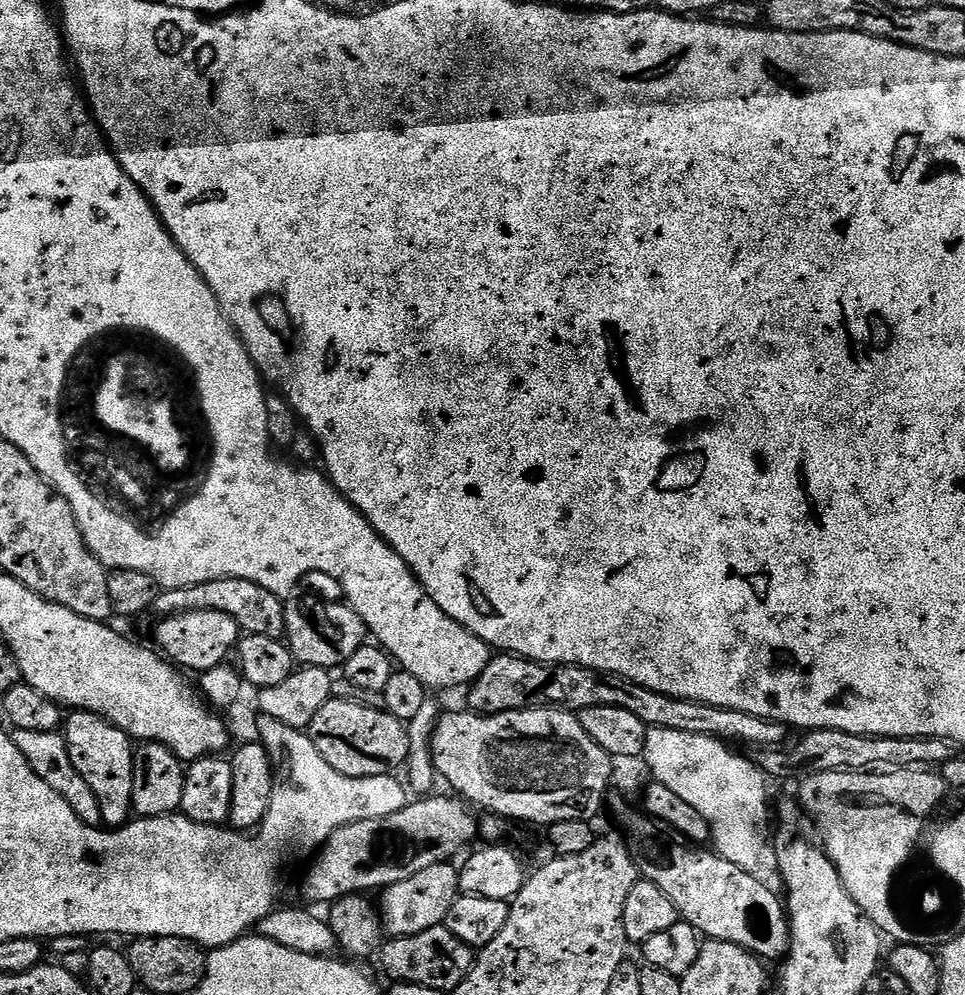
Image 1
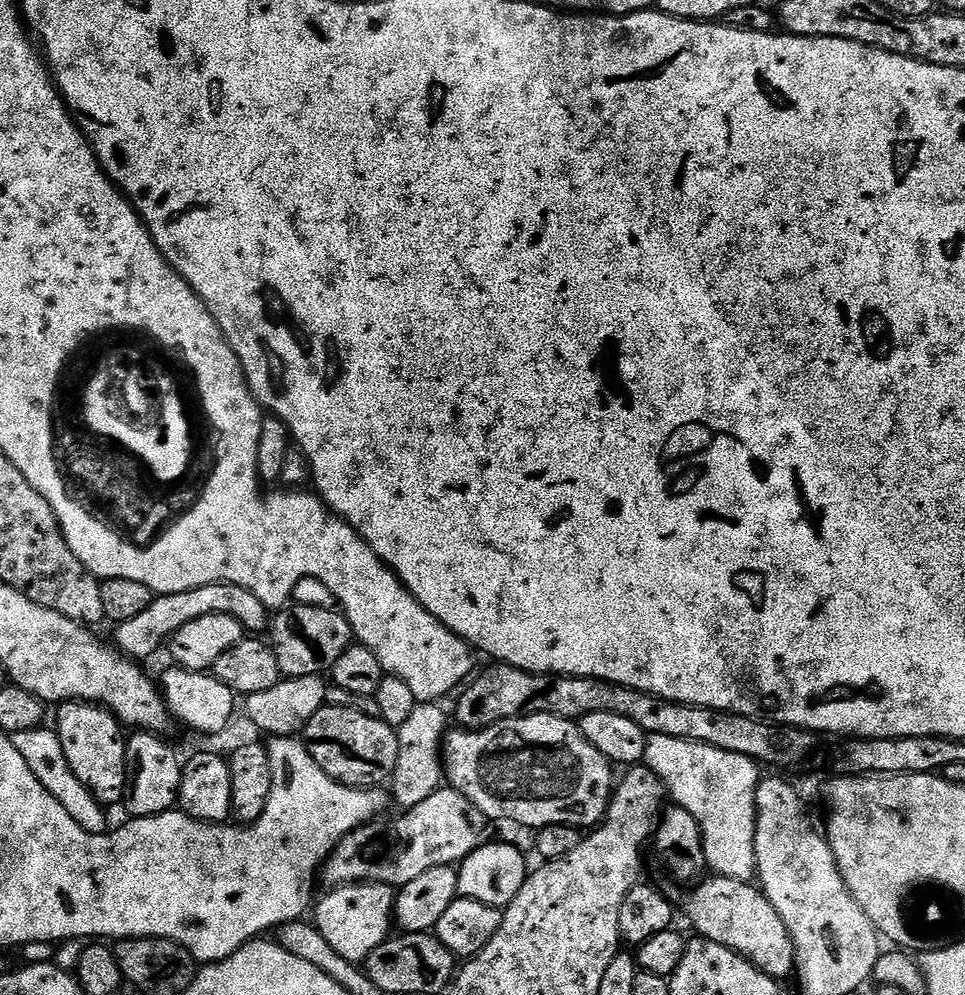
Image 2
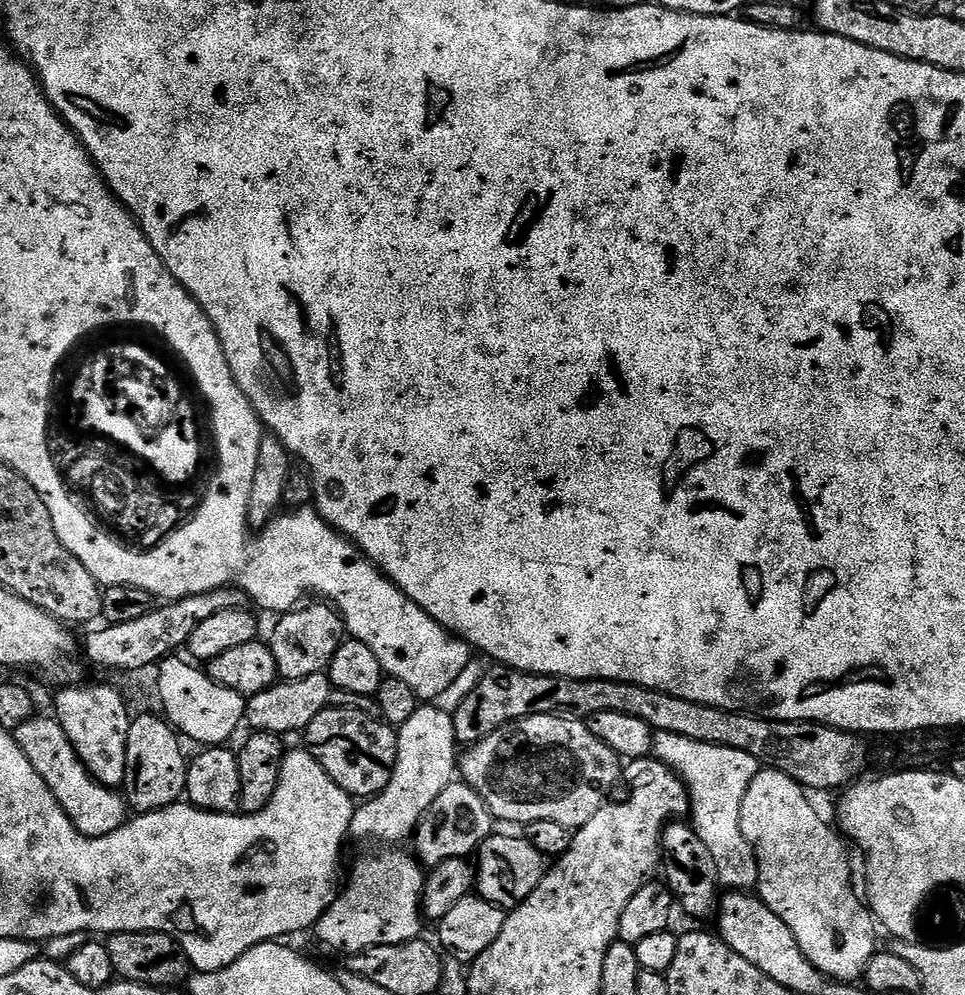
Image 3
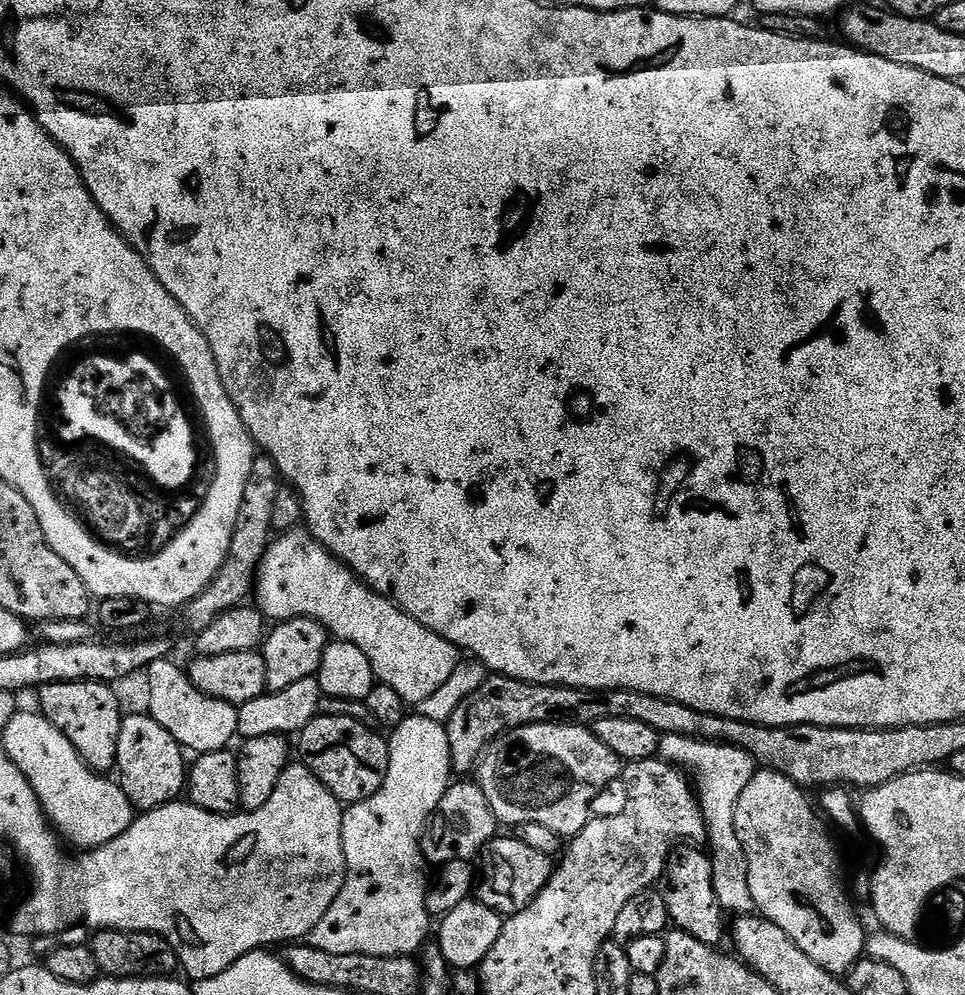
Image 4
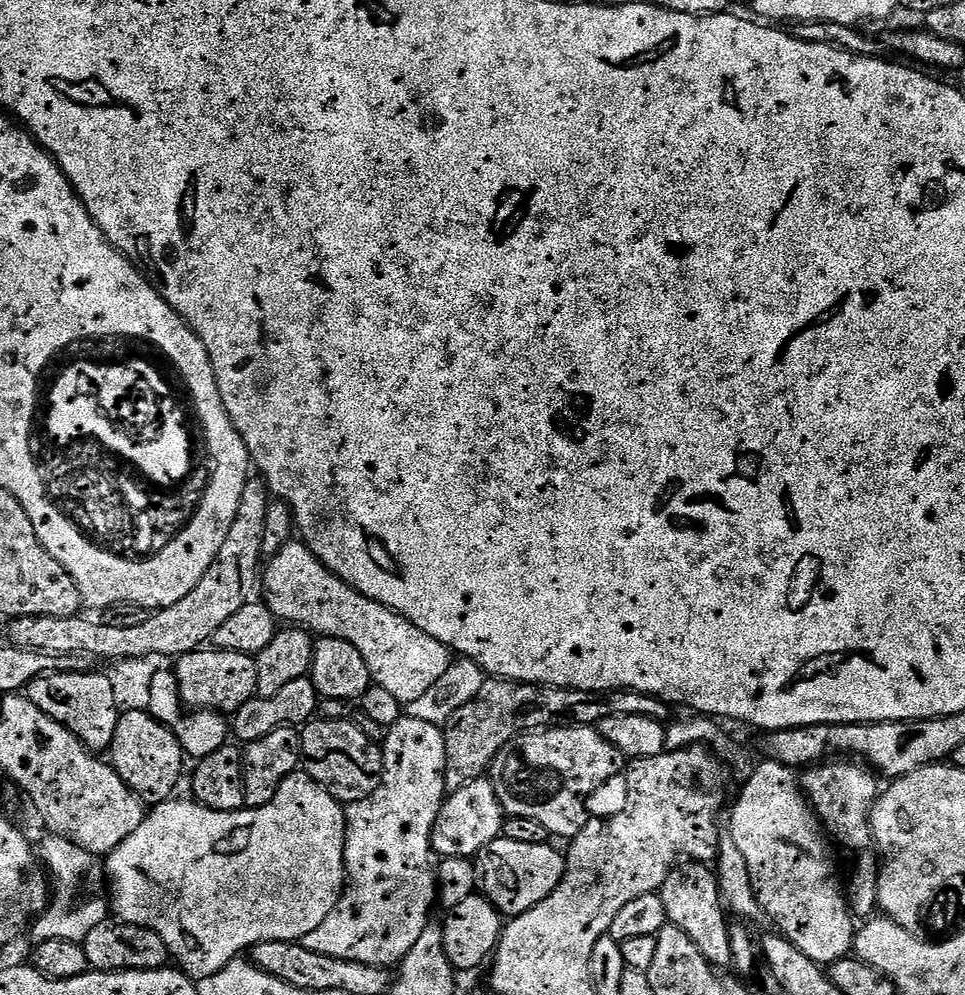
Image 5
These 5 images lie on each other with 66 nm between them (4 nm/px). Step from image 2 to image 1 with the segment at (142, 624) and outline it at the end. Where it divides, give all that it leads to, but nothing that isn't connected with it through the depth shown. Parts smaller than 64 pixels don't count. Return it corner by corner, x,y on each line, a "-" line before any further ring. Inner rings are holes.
236,578
198,582
198,586
169,588
157,595
156,601
151,607
151,611
157,612
155,615
160,618
194,610
218,610
222,614
230,614
230,618
234,618
234,622
238,622
241,633
250,636
279,637
282,632
281,597
272,595
257,584

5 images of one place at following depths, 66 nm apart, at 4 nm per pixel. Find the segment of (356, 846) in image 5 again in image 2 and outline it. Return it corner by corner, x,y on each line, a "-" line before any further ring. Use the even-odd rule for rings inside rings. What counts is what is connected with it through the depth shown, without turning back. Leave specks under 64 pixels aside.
417,703
414,713
397,729
399,738
399,756
396,768
390,781
390,792
401,805
401,809
407,810
418,806
430,794
442,784
442,752
443,739
447,735
446,714
434,704
-
341,884
333,887
329,896
321,895
315,905
314,923
316,928
342,954
342,958
362,962
384,940
389,939
394,928
397,893
391,884
-
321,899
321,900
320,900
-
320,904
320,905
319,905
-
389,931
389,932
388,932

